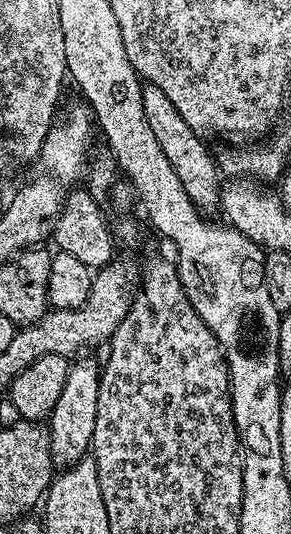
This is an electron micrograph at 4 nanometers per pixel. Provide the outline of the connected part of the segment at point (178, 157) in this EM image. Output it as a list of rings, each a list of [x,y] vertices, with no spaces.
[[[150,84],[144,85],[141,92],[141,105],[145,108],[145,120],[149,120],[149,128],[161,144],[161,152],[165,152],[165,160],[173,164],[173,172],[177,172],[177,180],[181,180],[183,190],[193,200],[193,204],[198,206],[200,211],[211,212],[220,205],[221,202],[221,171],[217,165],[216,155],[207,151],[208,143],[199,137],[199,134],[185,124],[181,117],[181,112],[173,108],[173,103],[161,88]]]

